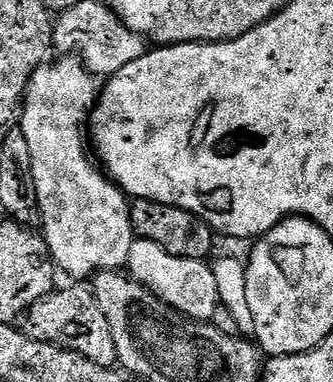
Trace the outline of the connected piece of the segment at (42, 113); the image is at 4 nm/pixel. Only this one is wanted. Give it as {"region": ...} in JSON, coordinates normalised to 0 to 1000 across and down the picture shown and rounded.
{"region":[[[183,149],[174,157],[174,165],[126,165],[87,207],[57,304],[57,338],[69,359],[81,359],[81,380],[93,387],[111,545],[123,550],[117,602],[135,620],[135,639],[147,644],[162,702],[174,712],[198,709],[201,717],[222,720],[231,728],[222,733],[255,736],[297,709],[345,709],[384,691],[405,623],[393,531],[375,503],[282,424],[261,393],[258,332],[297,257],[294,199],[276,196],[228,149]]]}

